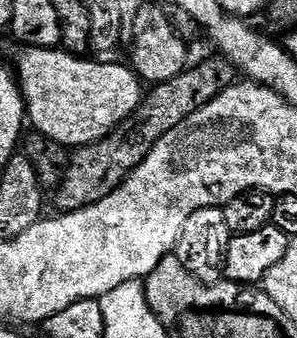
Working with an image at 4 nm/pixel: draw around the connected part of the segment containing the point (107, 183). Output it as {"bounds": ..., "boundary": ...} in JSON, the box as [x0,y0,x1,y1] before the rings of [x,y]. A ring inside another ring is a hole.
{"bounds":[54,55,237,213],"boundary":[[[214,55],[199,66],[188,67],[177,79],[169,79],[165,83],[148,88],[143,104],[128,117],[118,129],[114,129],[105,139],[95,145],[82,145],[71,153],[71,165],[67,169],[61,187],[54,190],[55,205],[63,213],[76,213],[78,209],[87,209],[101,199],[105,199],[115,188],[123,184],[124,179],[136,169],[153,151],[153,147],[173,127],[181,127],[189,115],[193,115],[201,107],[205,107],[221,91],[236,84],[237,70],[230,61],[222,56]]]}

